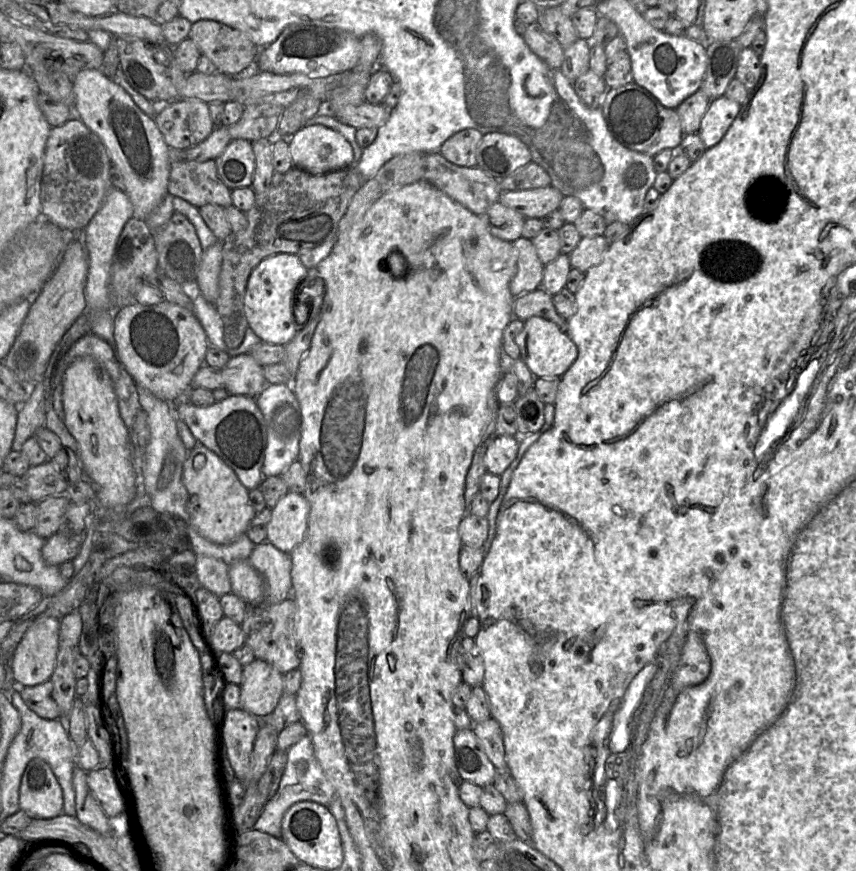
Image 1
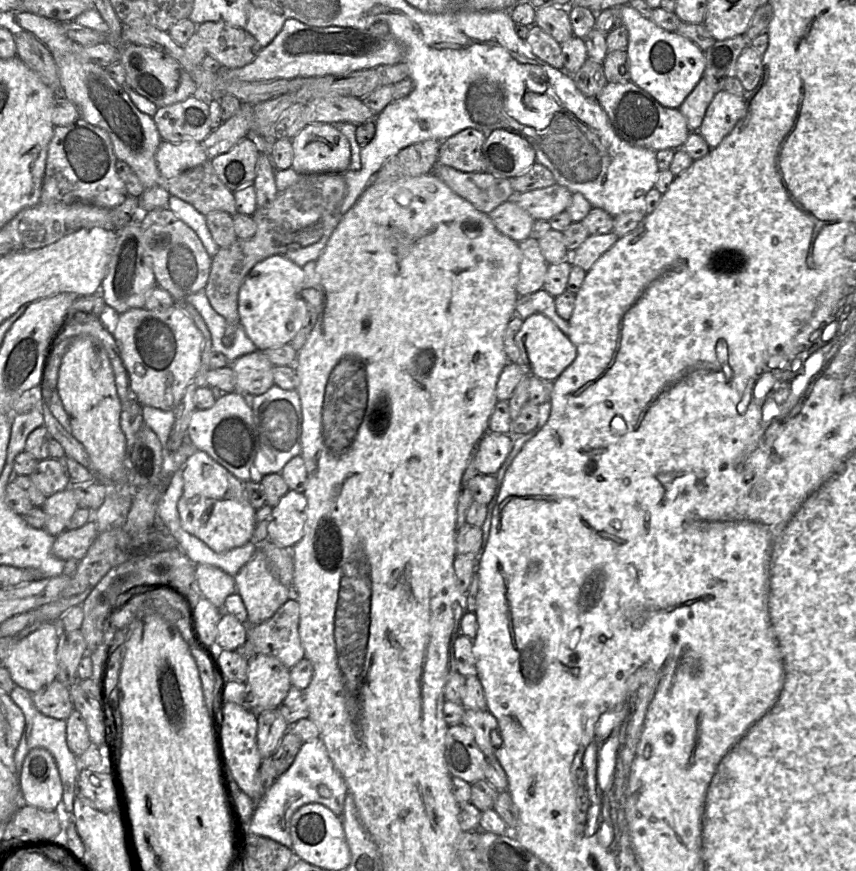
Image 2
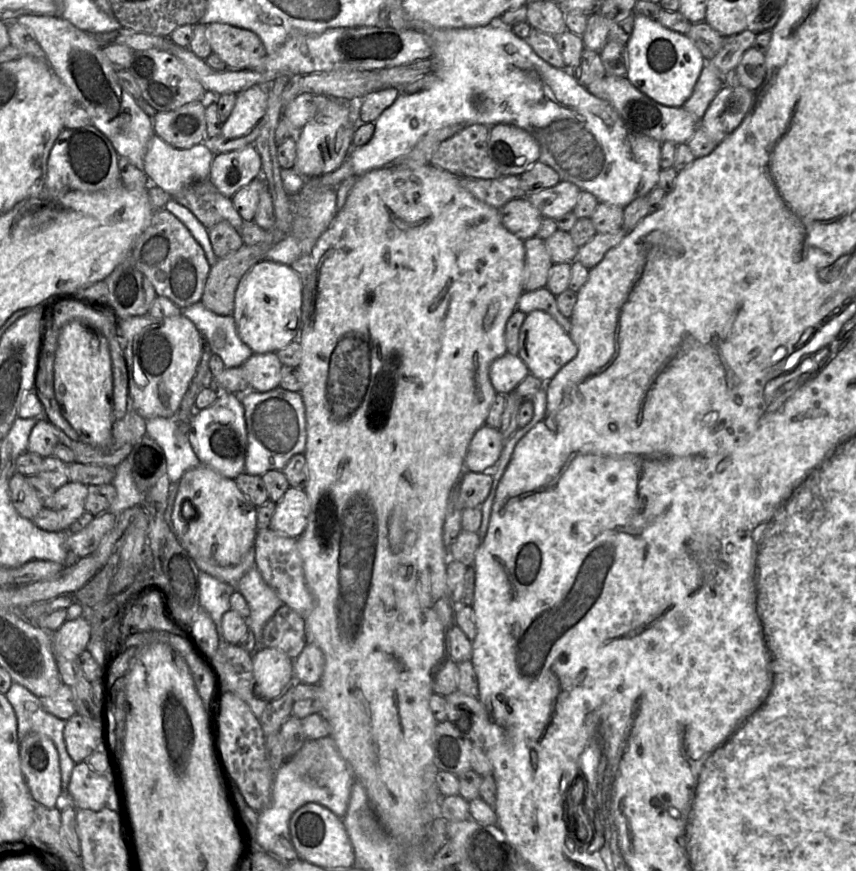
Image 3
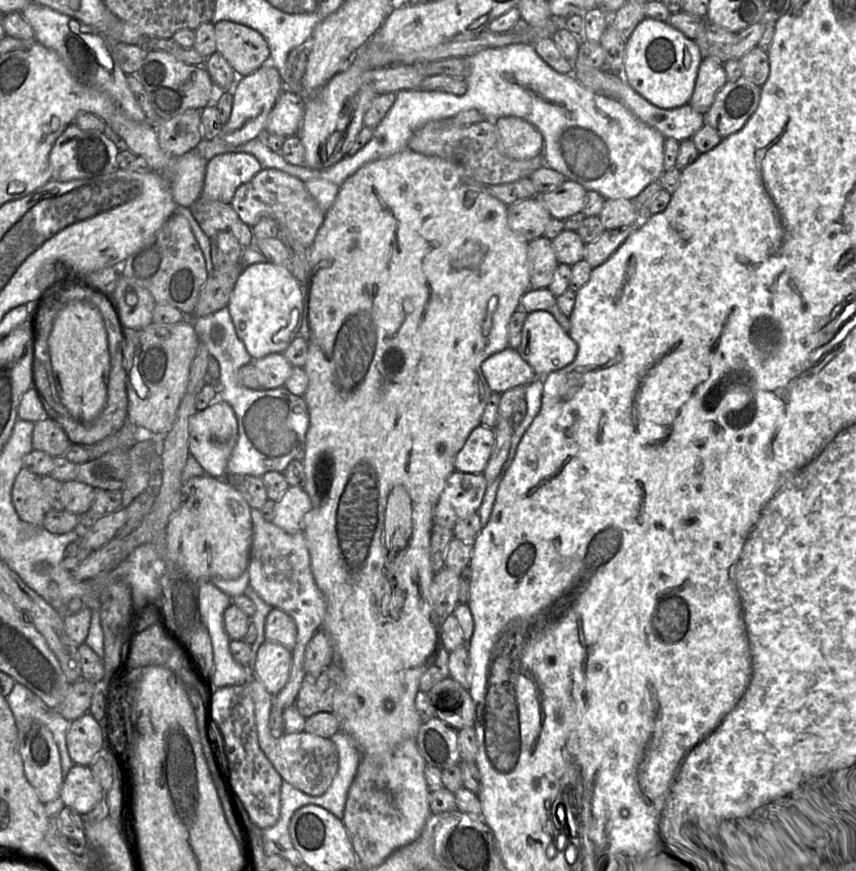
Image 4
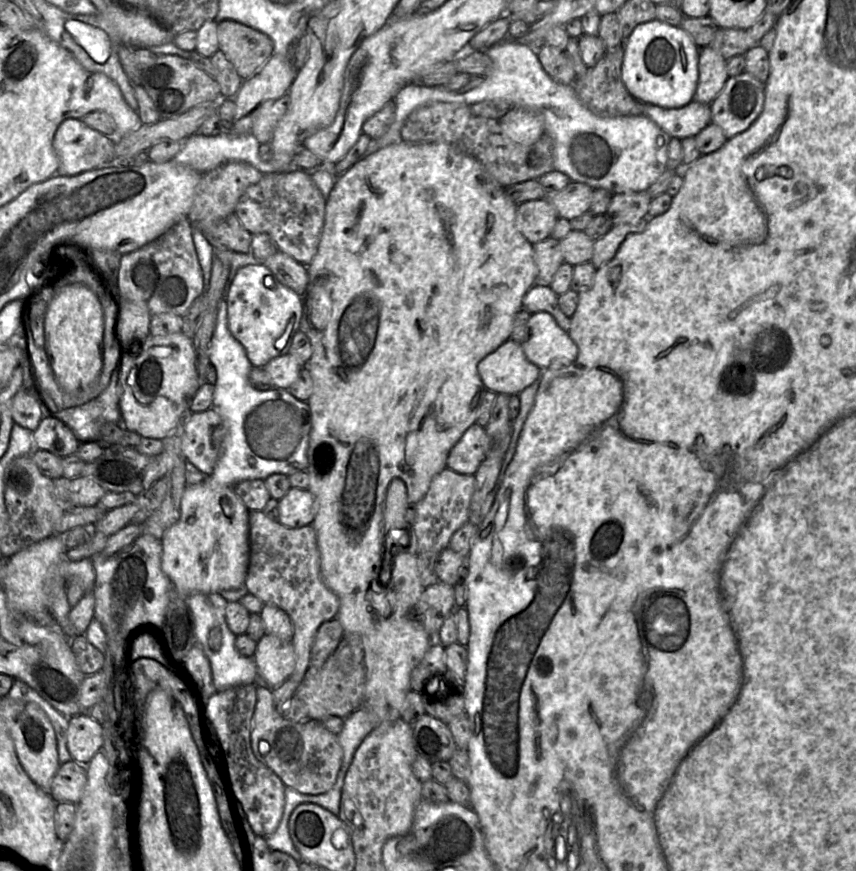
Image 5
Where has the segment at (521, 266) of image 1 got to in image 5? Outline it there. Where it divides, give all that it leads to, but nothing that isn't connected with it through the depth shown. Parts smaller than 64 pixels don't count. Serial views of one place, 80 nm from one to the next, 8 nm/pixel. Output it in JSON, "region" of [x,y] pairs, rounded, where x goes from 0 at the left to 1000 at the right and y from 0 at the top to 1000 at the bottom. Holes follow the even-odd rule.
{"region":[[[641,272],[623,281],[627,304],[627,325],[643,327],[653,307],[659,302],[654,277]]]}

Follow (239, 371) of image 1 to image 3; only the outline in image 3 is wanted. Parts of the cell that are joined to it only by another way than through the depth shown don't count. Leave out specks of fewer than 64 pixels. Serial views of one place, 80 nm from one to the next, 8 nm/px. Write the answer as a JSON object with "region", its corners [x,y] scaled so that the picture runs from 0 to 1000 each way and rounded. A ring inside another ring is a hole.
{"region":[[[312,404],[297,405],[285,416],[283,423],[293,448],[312,450],[327,444],[329,420],[331,418],[321,404]]]}

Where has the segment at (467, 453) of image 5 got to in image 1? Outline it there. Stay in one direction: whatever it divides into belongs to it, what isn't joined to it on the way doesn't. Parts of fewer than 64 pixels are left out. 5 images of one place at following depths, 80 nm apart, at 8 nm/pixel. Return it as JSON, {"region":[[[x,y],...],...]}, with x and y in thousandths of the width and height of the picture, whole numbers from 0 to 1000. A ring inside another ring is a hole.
{"region":[[[603,499],[575,503],[565,522],[568,542],[583,546],[588,544],[604,524],[606,502]]]}

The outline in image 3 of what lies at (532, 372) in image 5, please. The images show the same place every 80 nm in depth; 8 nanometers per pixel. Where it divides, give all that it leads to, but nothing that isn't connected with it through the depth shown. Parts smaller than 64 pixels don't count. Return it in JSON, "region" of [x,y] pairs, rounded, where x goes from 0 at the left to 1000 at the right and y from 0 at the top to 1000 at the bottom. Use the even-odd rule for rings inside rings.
{"region":[[[591,405],[577,413],[571,423],[571,433],[579,451],[592,454],[600,449],[618,429],[618,424],[605,408]]]}

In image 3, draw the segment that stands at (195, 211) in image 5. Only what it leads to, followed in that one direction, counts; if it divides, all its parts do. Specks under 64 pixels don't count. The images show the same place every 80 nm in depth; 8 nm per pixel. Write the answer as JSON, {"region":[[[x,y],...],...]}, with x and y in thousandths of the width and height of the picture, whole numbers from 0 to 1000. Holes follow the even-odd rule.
{"region":[[[296,165],[251,177],[246,186],[244,207],[257,222],[268,227],[296,206],[305,203],[305,181]]]}

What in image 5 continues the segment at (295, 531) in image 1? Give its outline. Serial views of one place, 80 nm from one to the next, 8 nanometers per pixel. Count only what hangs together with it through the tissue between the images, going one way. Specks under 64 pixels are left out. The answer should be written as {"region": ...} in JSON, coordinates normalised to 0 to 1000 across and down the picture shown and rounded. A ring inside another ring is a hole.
{"region":[[[340,559],[326,574],[325,598],[338,606],[362,603],[368,591],[368,575],[360,561]]]}

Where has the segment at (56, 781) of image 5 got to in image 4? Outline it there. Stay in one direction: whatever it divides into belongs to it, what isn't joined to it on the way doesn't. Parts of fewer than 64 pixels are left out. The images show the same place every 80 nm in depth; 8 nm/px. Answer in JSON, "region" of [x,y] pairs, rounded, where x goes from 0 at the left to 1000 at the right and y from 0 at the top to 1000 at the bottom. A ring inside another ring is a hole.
{"region":[[[86,877],[75,893],[69,922],[100,936],[120,915],[120,907],[105,878]]]}

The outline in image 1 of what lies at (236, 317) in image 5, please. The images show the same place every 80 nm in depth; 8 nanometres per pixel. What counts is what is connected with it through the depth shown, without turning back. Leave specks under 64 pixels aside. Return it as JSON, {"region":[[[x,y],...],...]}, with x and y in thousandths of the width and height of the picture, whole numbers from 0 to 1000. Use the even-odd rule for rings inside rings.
{"region":[[[325,290],[306,299],[293,312],[285,340],[285,358],[291,375],[306,393],[333,397],[350,380],[360,349],[347,347],[348,330],[360,313],[347,292]]]}

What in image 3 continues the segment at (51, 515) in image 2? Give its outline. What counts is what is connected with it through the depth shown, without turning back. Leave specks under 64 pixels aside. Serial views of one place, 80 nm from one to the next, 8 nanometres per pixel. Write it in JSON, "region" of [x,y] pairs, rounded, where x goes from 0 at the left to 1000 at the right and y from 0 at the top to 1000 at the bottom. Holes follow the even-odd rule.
{"region":[[[79,553],[65,563],[62,586],[68,590],[71,606],[79,608],[99,587],[103,558],[91,553]]]}

